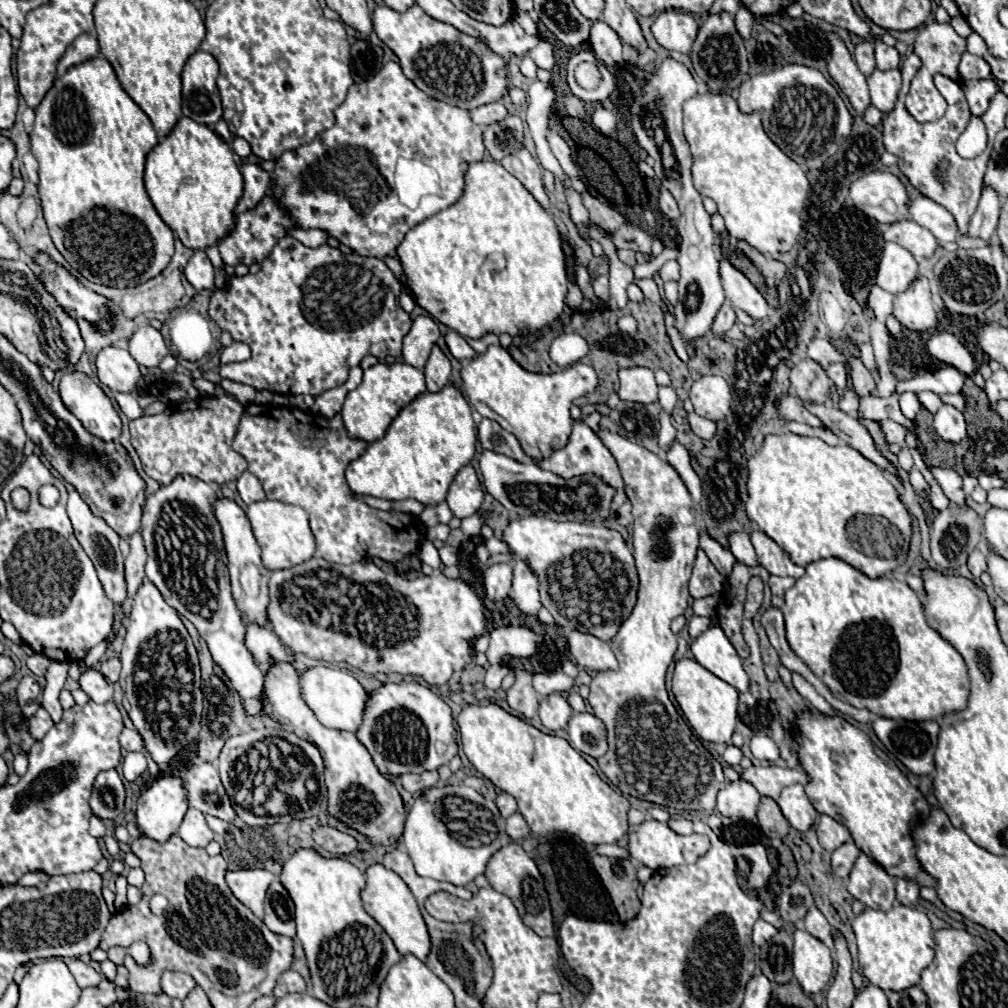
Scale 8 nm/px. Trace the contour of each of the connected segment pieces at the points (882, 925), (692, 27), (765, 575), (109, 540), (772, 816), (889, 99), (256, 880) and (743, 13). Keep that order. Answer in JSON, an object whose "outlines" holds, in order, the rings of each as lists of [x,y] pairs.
{"outlines":[[[[894,903],[890,911],[866,909],[854,923],[858,941],[858,963],[868,981],[882,991],[904,991],[920,983],[920,973],[934,961],[934,935],[930,935],[930,919],[912,907]]],[[[662,11],[656,15],[652,23],[652,35],[654,39],[668,51],[678,51],[678,53],[690,53],[692,43],[696,39],[698,23],[690,13],[684,11]]],[[[736,561],[734,569],[728,577],[728,589],[724,589],[722,599],[718,603],[718,625],[742,659],[746,659],[750,655],[750,649],[742,637],[742,611],[744,611],[744,601],[746,601],[746,585],[752,575],[762,577],[764,598],[767,598],[764,599],[763,609],[770,607],[772,598],[768,584],[770,574],[762,565],[748,567],[740,561]]],[[[66,485],[68,487],[68,517],[72,521],[72,527],[74,527],[74,533],[76,533],[76,539],[80,541],[82,549],[86,551],[86,555],[92,559],[96,571],[98,571],[98,577],[104,585],[104,591],[106,595],[116,603],[120,605],[124,601],[124,557],[120,553],[120,537],[118,533],[108,527],[108,523],[96,515],[92,515],[88,503],[78,495],[78,491],[72,487],[72,485]]],[[[762,797],[760,807],[758,807],[758,821],[760,821],[762,831],[764,831],[768,837],[784,839],[784,837],[788,835],[790,823],[788,823],[786,817],[782,815],[780,807],[776,805],[776,801],[770,799],[770,797]]],[[[890,69],[890,71],[874,71],[868,77],[868,87],[870,87],[870,99],[872,105],[876,109],[880,109],[882,113],[888,113],[894,109],[896,105],[896,97],[898,91],[902,87],[902,77],[898,69]]],[[[240,869],[226,871],[226,883],[234,897],[242,901],[256,917],[264,917],[264,895],[274,875],[266,869]]],[[[740,7],[740,9],[738,9],[738,13],[734,15],[734,23],[736,23],[738,33],[740,33],[744,39],[750,39],[752,25],[754,25],[754,15],[752,15],[746,7]]]]}

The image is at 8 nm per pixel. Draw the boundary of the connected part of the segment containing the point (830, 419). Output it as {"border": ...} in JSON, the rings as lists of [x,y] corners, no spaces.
{"border":[[[804,403],[804,405],[806,405],[806,409],[810,413],[814,413],[824,423],[824,427],[828,427],[830,431],[834,431],[844,443],[848,443],[850,447],[854,447],[856,451],[860,451],[866,459],[870,459],[880,469],[888,471],[892,477],[898,479],[896,467],[880,453],[880,449],[876,447],[876,443],[870,437],[868,429],[858,419],[842,413],[838,407],[832,407],[828,403],[824,407],[816,407],[816,403]]]}

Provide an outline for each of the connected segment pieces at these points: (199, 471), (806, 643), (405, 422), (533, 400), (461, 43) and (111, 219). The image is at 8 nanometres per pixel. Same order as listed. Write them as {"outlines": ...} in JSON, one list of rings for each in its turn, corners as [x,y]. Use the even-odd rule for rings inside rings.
{"outlines":[[[[202,395],[194,403],[168,405],[158,415],[148,415],[130,421],[132,445],[144,465],[144,471],[160,485],[168,485],[176,475],[192,475],[206,483],[228,483],[236,481],[248,463],[242,455],[232,451],[232,435],[240,421],[244,405],[232,395]]],[[[818,559],[806,565],[806,573],[786,591],[782,615],[792,651],[844,703],[864,707],[886,719],[908,721],[938,721],[944,713],[958,713],[968,703],[970,681],[962,655],[928,625],[920,597],[894,577],[870,579],[842,559]],[[882,659],[888,659],[890,671],[880,675]]],[[[446,385],[438,393],[424,391],[412,403],[408,403],[390,423],[386,435],[370,443],[366,453],[350,463],[350,467],[346,469],[346,479],[350,489],[358,495],[372,495],[390,501],[402,501],[412,497],[424,505],[438,505],[446,499],[448,487],[454,475],[460,471],[460,467],[472,461],[474,451],[476,451],[476,425],[472,419],[472,409],[458,387]]],[[[492,345],[486,353],[470,359],[462,367],[462,379],[470,405],[482,417],[494,419],[510,431],[522,445],[524,453],[534,461],[550,457],[556,449],[562,449],[568,443],[574,425],[570,415],[572,401],[594,391],[598,385],[596,373],[590,365],[574,363],[560,373],[550,375],[530,373],[522,369],[500,345]]],[[[378,5],[372,17],[376,35],[396,53],[404,75],[416,83],[426,95],[472,111],[480,105],[500,101],[508,89],[506,61],[496,55],[484,41],[464,35],[448,23],[440,23],[424,13],[422,7],[412,5],[406,13],[392,11]]],[[[94,57],[88,59],[76,67],[70,67],[66,75],[58,77],[56,83],[52,85],[52,91],[48,91],[48,95],[42,99],[40,107],[36,107],[36,123],[34,123],[34,131],[30,133],[30,143],[32,143],[32,153],[40,165],[40,183],[38,183],[38,193],[42,199],[42,207],[44,207],[44,217],[50,229],[50,237],[56,245],[56,249],[64,255],[64,259],[70,263],[72,269],[76,269],[80,275],[84,275],[88,281],[92,283],[100,283],[100,285],[108,285],[108,287],[136,287],[140,283],[146,283],[148,279],[160,275],[166,265],[170,263],[172,255],[174,255],[174,233],[172,229],[160,219],[160,215],[156,213],[146,189],[144,189],[144,163],[146,163],[146,155],[152,151],[152,147],[158,143],[158,135],[148,119],[148,115],[130,99],[130,95],[122,89],[120,81],[116,79],[116,73],[112,69],[112,65],[104,59],[104,57]]]]}

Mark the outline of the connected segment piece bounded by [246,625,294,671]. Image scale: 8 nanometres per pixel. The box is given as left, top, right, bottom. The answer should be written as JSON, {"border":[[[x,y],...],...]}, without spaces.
{"border":[[[248,625],[246,647],[252,651],[262,671],[268,671],[268,667],[276,661],[290,661],[290,663],[294,661],[288,649],[280,643],[280,639],[276,639],[276,633],[270,627]]]}

